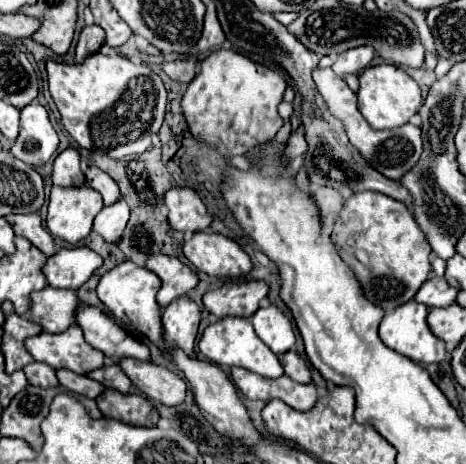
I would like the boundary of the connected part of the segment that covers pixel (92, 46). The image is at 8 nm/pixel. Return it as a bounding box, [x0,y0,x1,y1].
[76,26,104,62]

